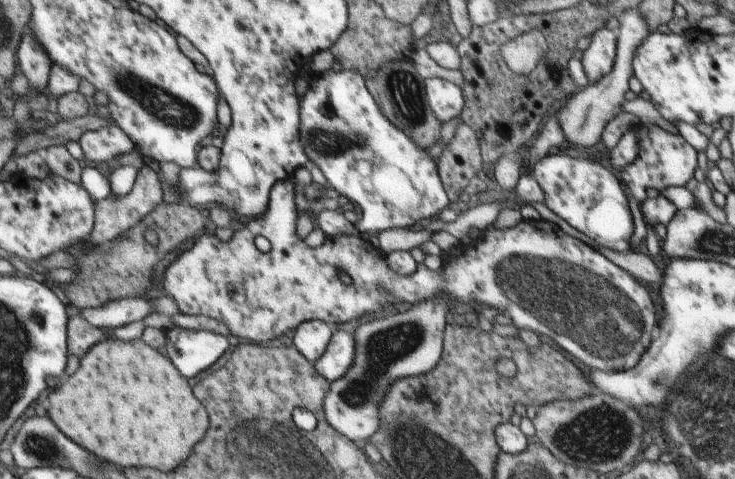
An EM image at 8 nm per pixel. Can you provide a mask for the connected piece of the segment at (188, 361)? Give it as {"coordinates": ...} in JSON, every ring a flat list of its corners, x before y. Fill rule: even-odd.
{"coordinates":[[174,327,165,334,166,352,187,379,210,368,230,348,226,336,209,330]]}

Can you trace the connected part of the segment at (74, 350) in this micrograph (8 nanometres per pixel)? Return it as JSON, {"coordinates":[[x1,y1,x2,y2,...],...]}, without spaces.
{"coordinates":[[74,315,69,324,69,347,70,354,84,358,96,344,110,339,110,334,104,330,104,327,97,327,90,324,84,316]]}

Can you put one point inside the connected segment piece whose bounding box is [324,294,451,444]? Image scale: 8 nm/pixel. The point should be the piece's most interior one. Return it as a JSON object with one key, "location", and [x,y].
{"location":[406,344]}

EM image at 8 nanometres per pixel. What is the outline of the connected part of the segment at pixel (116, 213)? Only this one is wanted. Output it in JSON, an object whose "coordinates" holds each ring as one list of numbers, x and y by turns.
{"coordinates":[[139,149,134,150,134,152,124,153,118,156,118,159,120,166,138,166,138,168,142,169,140,171,140,178,138,178,134,190,128,196,120,198,120,196,112,194,106,200,94,198,94,202,96,202,96,226,95,231,91,234,92,238,90,238,92,246,84,244,84,250,94,250,100,244,108,244,112,240,117,240,122,234,134,228,134,226,138,226,144,217,151,215,152,210,163,201,162,187,160,186,158,176,150,168,144,166,143,156]]}

